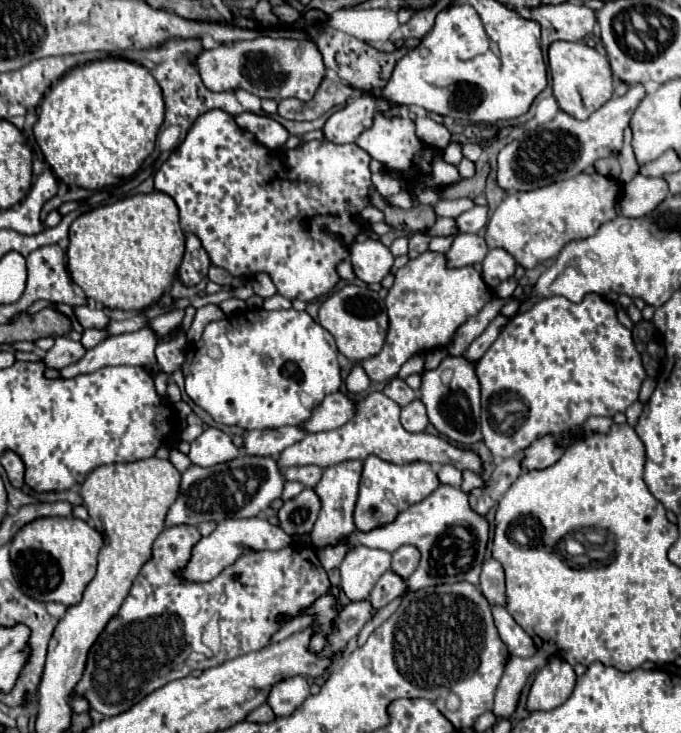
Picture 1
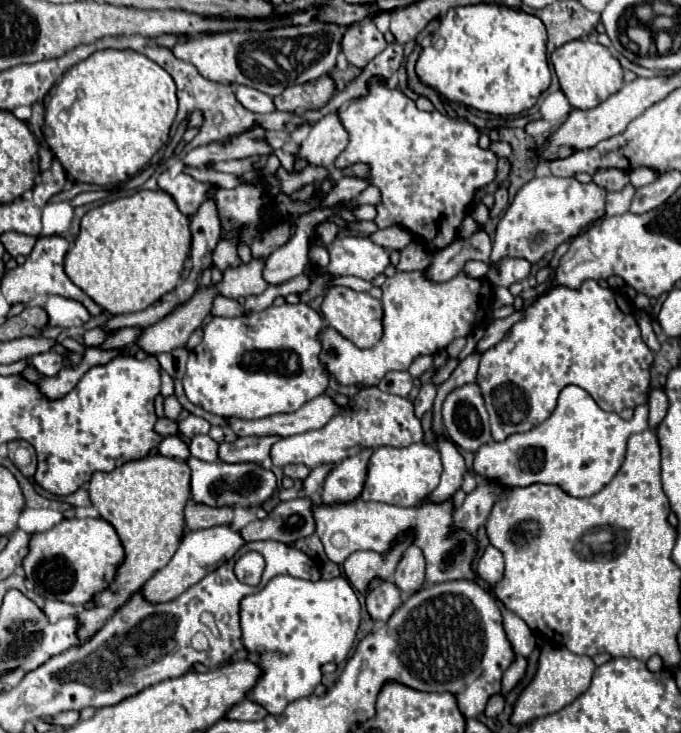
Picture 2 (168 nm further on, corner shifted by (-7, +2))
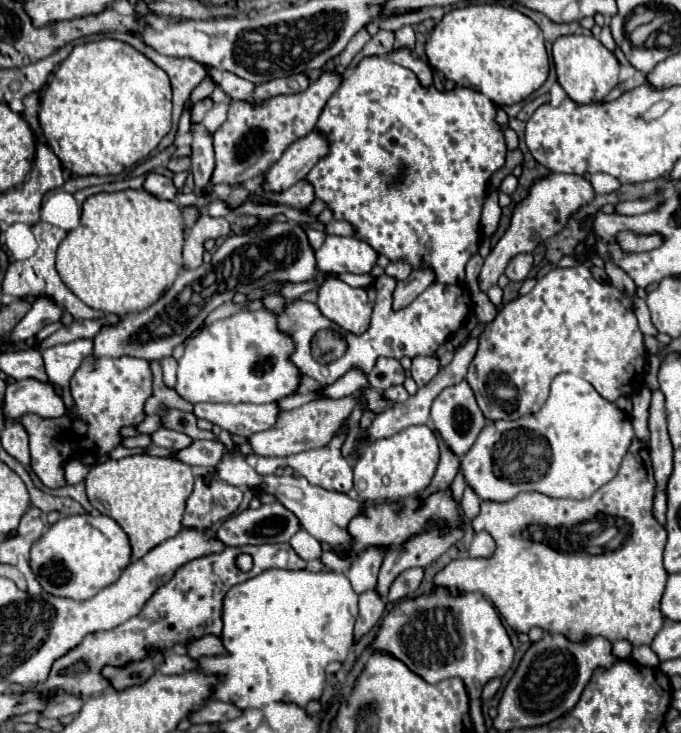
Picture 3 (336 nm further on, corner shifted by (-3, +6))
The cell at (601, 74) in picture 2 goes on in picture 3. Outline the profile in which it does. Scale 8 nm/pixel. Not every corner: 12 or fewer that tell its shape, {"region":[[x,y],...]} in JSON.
{"region":[[560,36],[552,60],[578,104],[618,84],[616,56],[594,36]]}

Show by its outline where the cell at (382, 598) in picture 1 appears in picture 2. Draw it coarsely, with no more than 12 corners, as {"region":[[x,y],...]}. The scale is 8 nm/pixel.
{"region":[[384,580],[366,596],[374,620],[400,606],[400,588]]}

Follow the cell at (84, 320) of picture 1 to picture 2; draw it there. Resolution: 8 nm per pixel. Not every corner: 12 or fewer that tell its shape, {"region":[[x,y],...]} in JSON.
{"region":[[50,296],[50,326],[82,328],[90,312],[80,302]]}

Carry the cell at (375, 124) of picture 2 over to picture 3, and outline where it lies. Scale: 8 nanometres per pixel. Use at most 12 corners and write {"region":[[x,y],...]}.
{"region":[[386,56],[306,180],[390,262],[464,286],[496,104]]}

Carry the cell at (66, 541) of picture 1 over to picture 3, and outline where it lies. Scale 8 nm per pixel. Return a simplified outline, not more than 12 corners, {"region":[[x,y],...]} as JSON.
{"region":[[110,516],[60,518],[30,566],[54,596],[88,600],[128,566]]}

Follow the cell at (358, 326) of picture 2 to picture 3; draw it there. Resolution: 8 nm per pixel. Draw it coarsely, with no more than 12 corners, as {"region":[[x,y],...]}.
{"region":[[338,278],[318,288],[320,312],[352,334],[368,330],[364,288]]}

